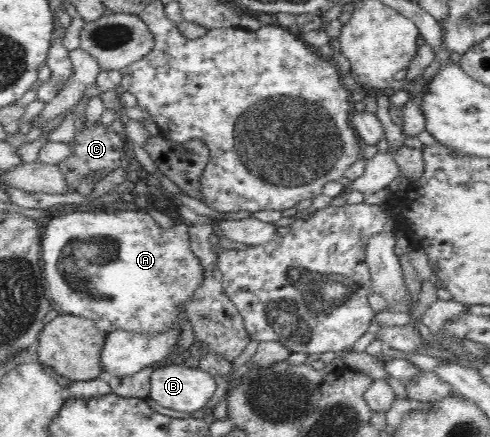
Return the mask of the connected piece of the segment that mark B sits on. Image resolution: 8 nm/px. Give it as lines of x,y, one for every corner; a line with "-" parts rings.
184,364
157,366
150,385
150,399
164,408
187,413
206,407
217,390
212,375

